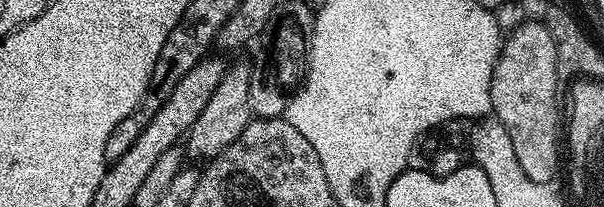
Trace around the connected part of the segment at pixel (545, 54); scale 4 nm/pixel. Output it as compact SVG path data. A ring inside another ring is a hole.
M526 22L505 35L492 72L492 114L512 136L514 158L534 182L553 183L560 170L560 97L554 89L554 58L557 45L549 25Z

